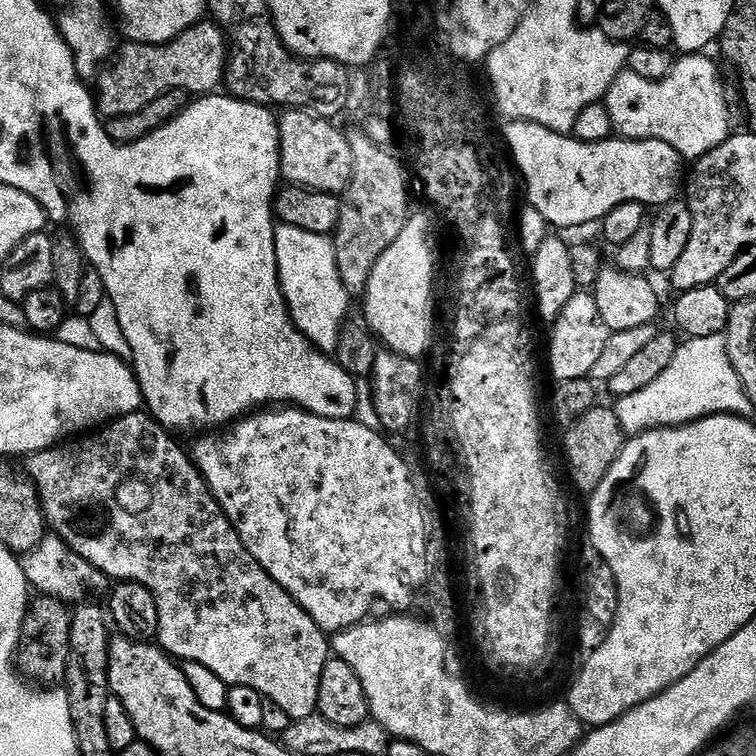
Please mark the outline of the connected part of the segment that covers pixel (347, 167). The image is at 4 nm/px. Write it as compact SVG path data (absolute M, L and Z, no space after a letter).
M288 110L279 117L278 123L281 177L291 187L305 188L307 192L343 193L352 176L352 151L347 135L340 133L333 121L313 116L311 112Z

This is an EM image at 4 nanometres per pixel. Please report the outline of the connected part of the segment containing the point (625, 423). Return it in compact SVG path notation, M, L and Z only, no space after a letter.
M723 335L685 339L666 370L662 370L646 390L619 397L614 404L618 422L628 434L653 428L677 428L679 424L691 424L704 416L744 414L749 408L748 396L730 362L728 341Z

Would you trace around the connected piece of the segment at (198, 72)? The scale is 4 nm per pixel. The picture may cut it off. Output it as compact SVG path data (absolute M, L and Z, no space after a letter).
M215 22L195 24L168 44L128 42L123 46L125 48L115 53L114 59L99 73L95 81L97 84L96 92L94 88L94 103L101 117L134 114L142 110L142 106L150 106L154 98L167 92L212 94L219 89L216 88L219 84L221 87L225 83L230 44L221 25Z

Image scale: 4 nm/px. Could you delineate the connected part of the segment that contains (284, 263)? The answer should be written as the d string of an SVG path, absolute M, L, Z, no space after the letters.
M280 224L275 229L276 234L276 265L280 275L280 289L284 300L288 303L288 314L296 323L300 331L312 347L325 353L331 353L340 339L342 329L345 327L344 315L348 312L350 297L342 286L336 265L336 249L333 241L328 236L310 234L310 230L298 230L298 226Z

